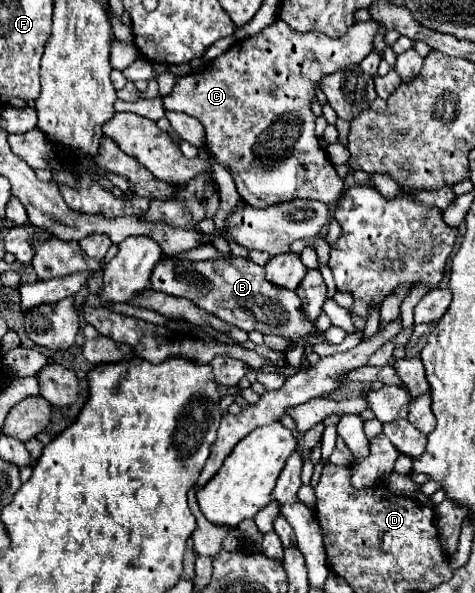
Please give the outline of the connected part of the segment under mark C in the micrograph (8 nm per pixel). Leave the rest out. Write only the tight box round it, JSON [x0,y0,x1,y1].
[162,20,378,208]

